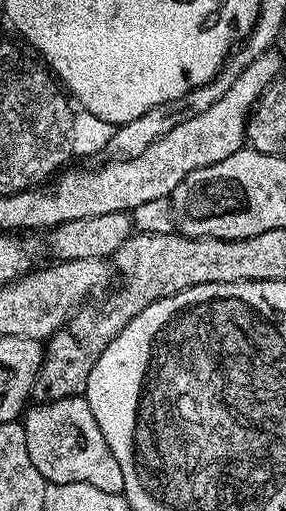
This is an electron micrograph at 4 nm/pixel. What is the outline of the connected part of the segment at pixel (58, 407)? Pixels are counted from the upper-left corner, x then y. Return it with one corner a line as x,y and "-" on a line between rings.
85,396
65,398
55,402
39,402
31,405
26,418
21,419
22,427
28,440
28,457
36,464
36,472
44,476
47,484
92,484
92,488
100,488
100,492
122,494
126,474
120,472
120,463
112,456
110,442
104,440
102,426
96,424
94,410
88,404

